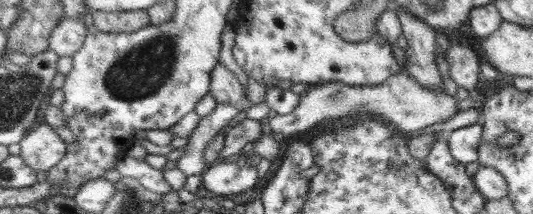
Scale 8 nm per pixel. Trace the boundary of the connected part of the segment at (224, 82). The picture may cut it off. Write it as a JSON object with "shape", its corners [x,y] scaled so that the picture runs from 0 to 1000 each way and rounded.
{"shape":[[[415,290],[400,313],[392,435],[403,453],[407,481],[430,481],[441,495],[445,472],[458,449],[460,421],[441,346]]]}

